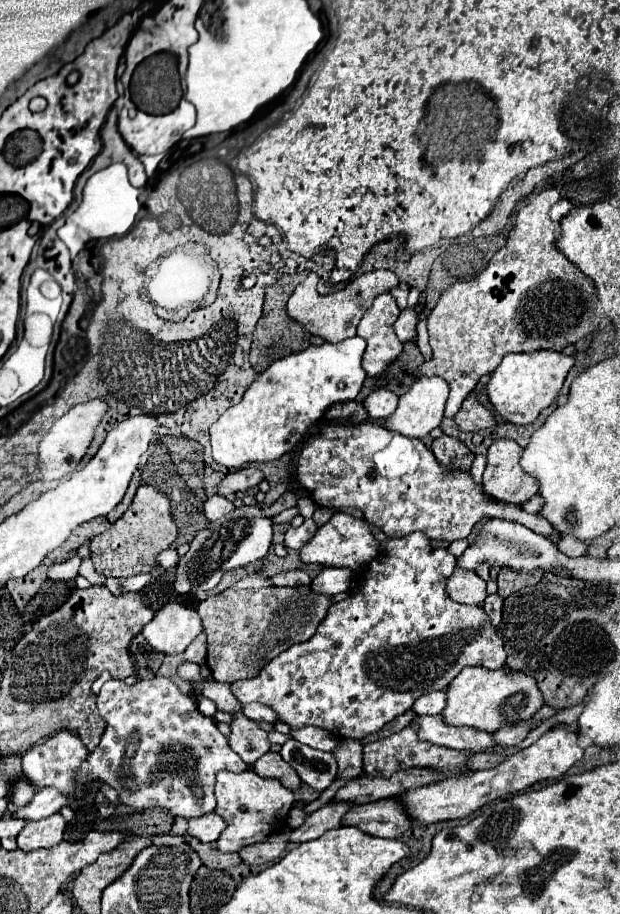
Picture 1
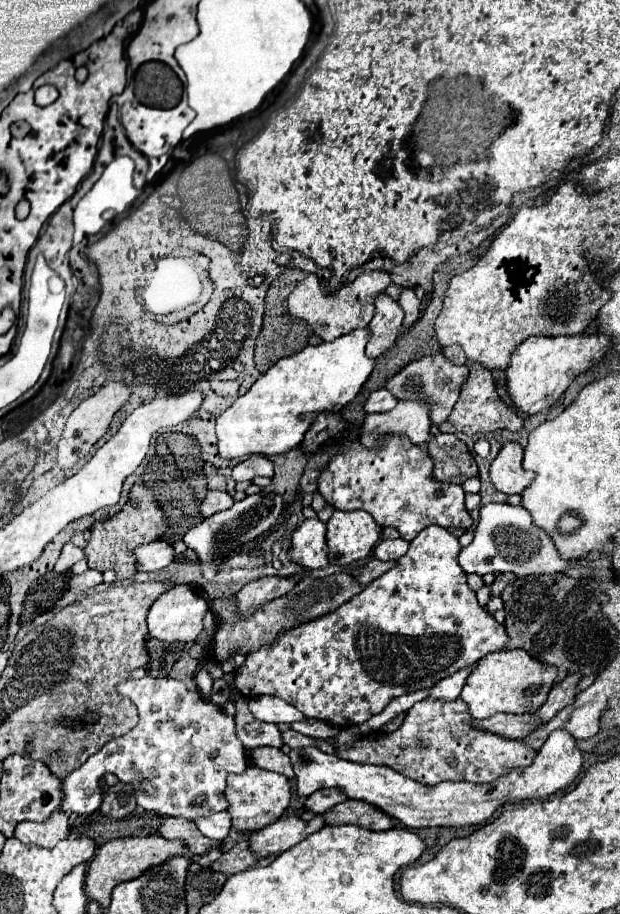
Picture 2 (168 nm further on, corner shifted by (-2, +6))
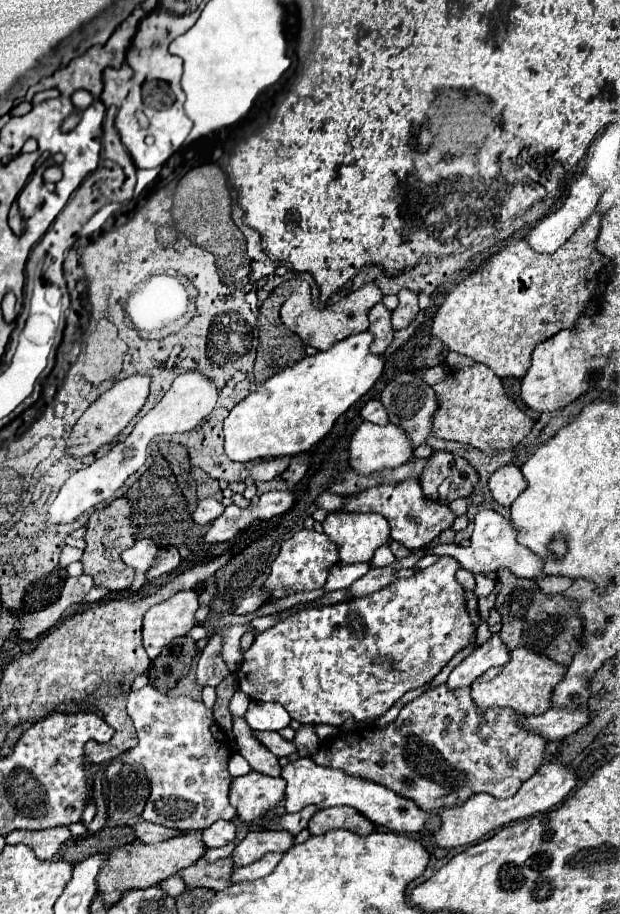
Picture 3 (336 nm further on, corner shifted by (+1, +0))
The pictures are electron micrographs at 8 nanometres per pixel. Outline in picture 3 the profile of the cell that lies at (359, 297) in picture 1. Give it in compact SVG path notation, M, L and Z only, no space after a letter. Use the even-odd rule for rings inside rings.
M301 282L301 286L285 300L285 304L281 306L281 322L293 330L295 334L299 334L299 338L317 348L317 350L327 350L331 348L335 342L351 336L351 334L357 334L357 332L365 332L369 328L369 310L381 302L383 294L379 290L379 286L375 282L367 282L363 284L359 290L347 294L345 298L341 298L337 304L329 306L329 308L315 308L313 306L313 300L311 300L311 286L307 282Z

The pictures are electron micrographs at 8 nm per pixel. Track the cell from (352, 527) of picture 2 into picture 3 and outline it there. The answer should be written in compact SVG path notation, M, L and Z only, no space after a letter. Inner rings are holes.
M329 514L323 532L339 548L339 562L369 562L375 550L389 542L389 524L381 514Z

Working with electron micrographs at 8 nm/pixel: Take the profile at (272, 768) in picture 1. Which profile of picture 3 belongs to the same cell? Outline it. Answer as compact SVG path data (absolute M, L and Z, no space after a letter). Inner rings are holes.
M233 718L233 734L239 746L239 754L249 762L249 766L255 772L267 774L267 776L281 776L281 766L277 762L277 756L273 756L261 742L257 742L249 730L241 730L239 722L245 722L243 718Z

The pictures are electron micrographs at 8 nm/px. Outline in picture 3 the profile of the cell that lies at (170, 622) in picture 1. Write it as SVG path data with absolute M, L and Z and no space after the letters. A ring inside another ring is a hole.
M185 590L147 610L143 618L143 646L149 658L159 656L173 638L187 636L195 628L197 608L197 592Z

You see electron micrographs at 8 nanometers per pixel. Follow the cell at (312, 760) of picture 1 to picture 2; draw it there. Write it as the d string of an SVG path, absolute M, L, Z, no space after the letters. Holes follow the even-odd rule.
M556 730L548 736L548 740L538 750L538 756L528 768L516 768L500 776L494 784L440 782L438 786L422 786L420 782L408 780L392 768L340 760L336 754L326 754L314 746L292 750L290 760L296 774L298 796L306 798L320 788L338 788L348 798L364 800L380 808L390 818L400 820L406 828L468 828L474 824L484 824L496 812L496 808L508 802L548 798L568 788L582 770L582 754L576 748L576 742L564 730Z

